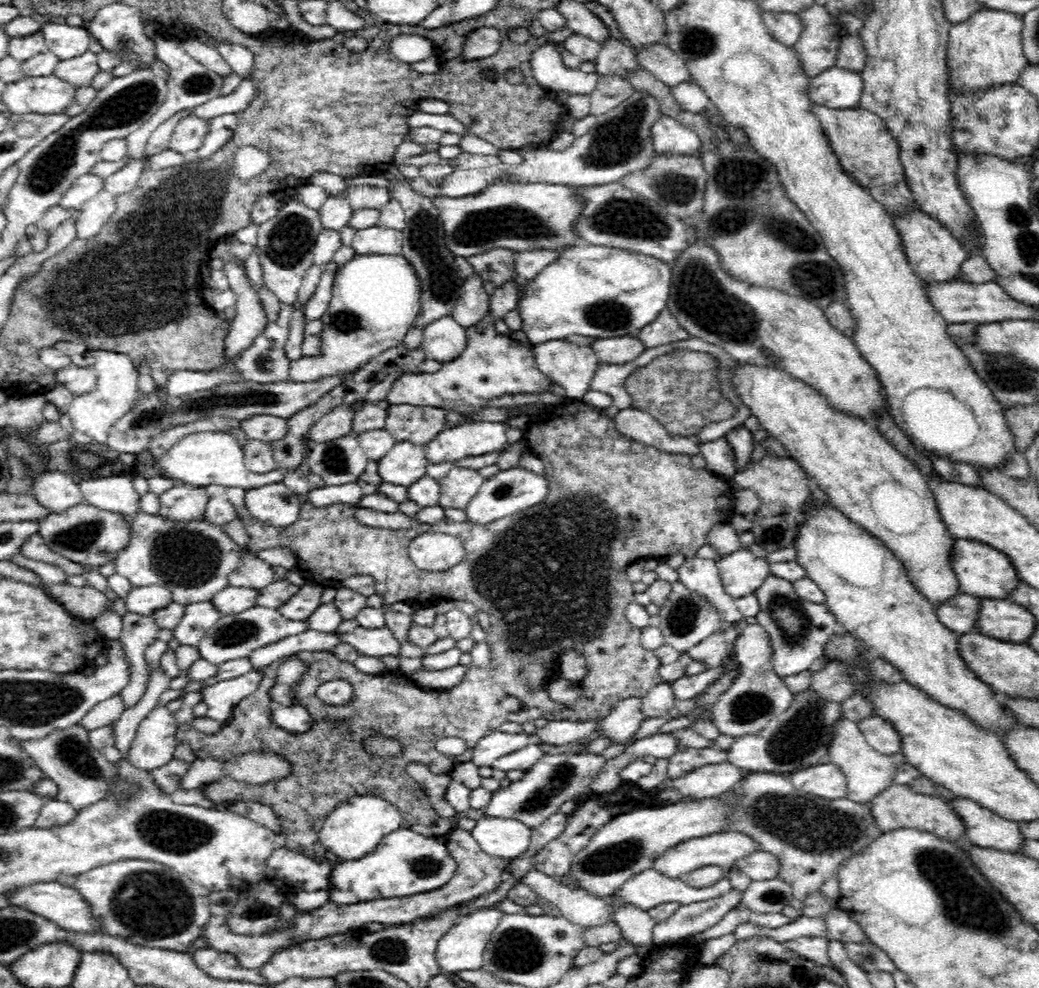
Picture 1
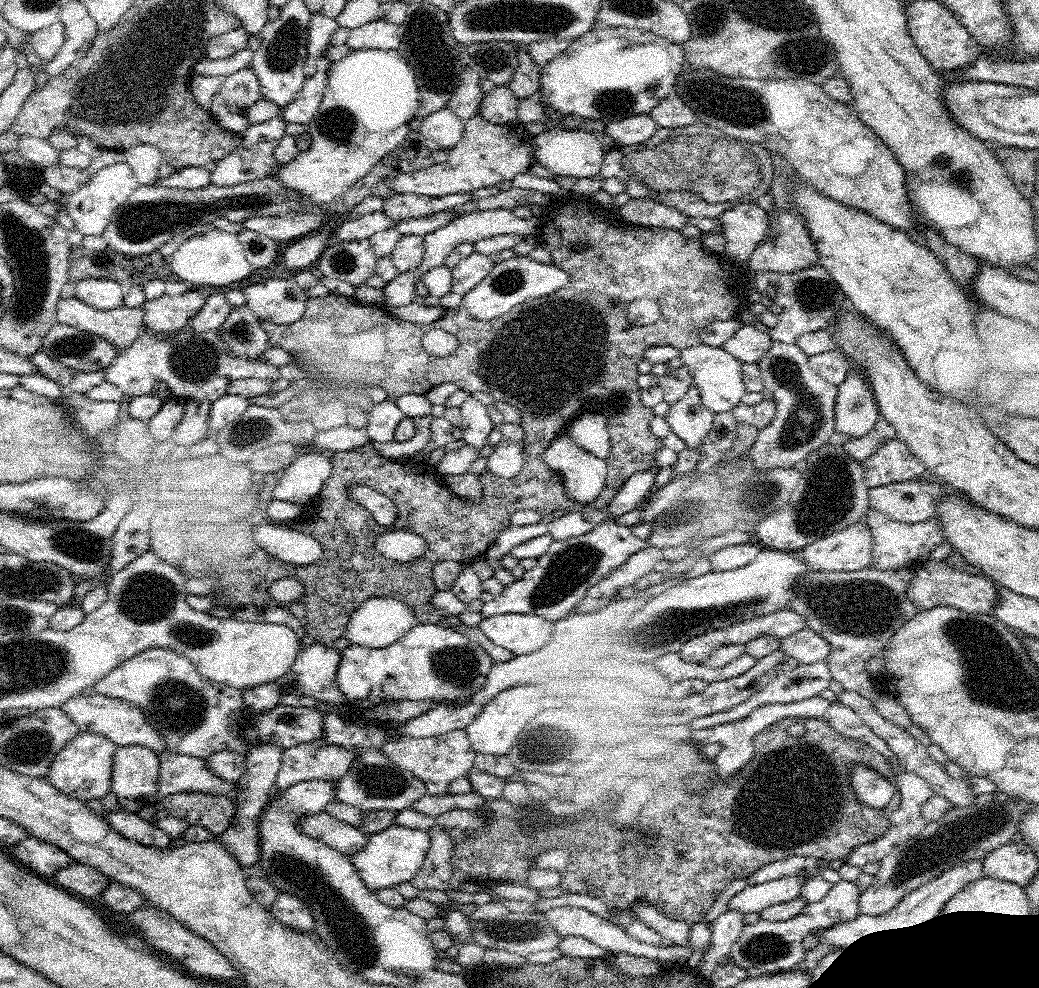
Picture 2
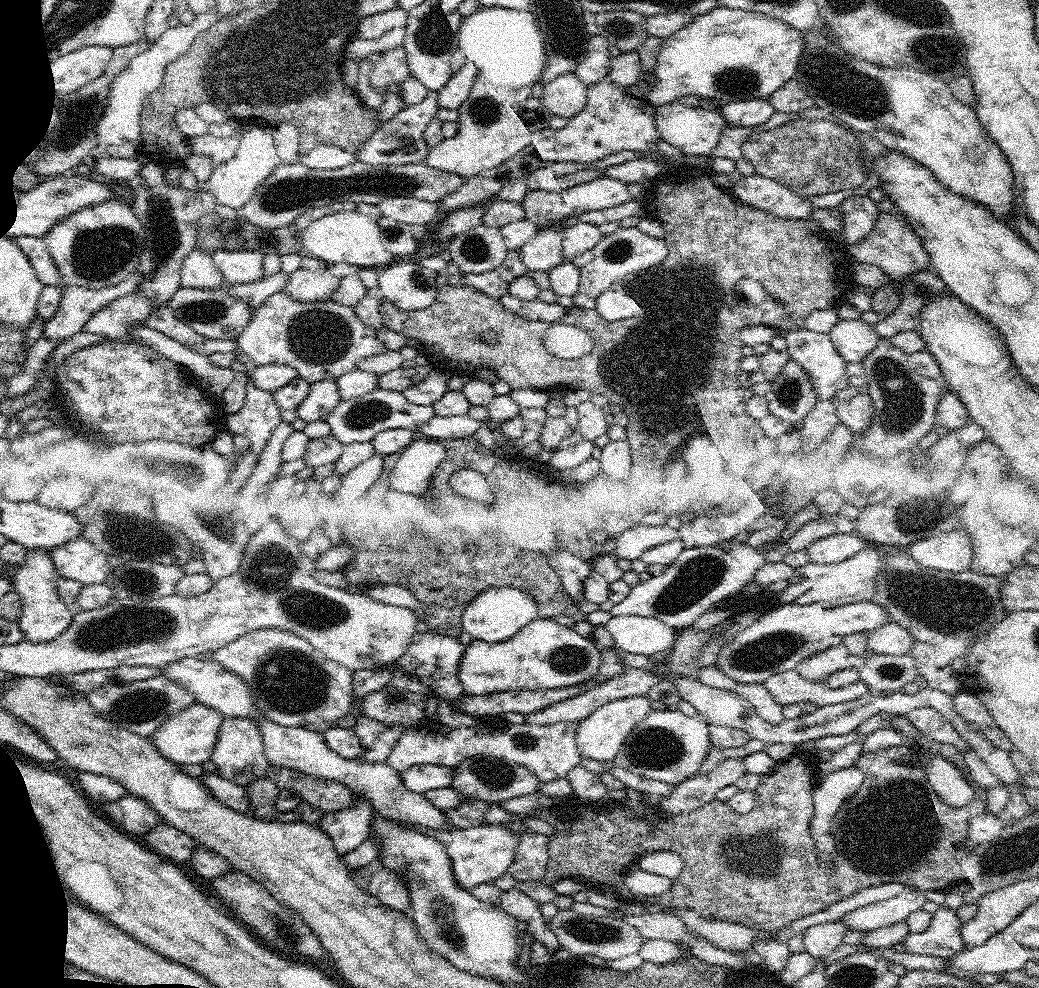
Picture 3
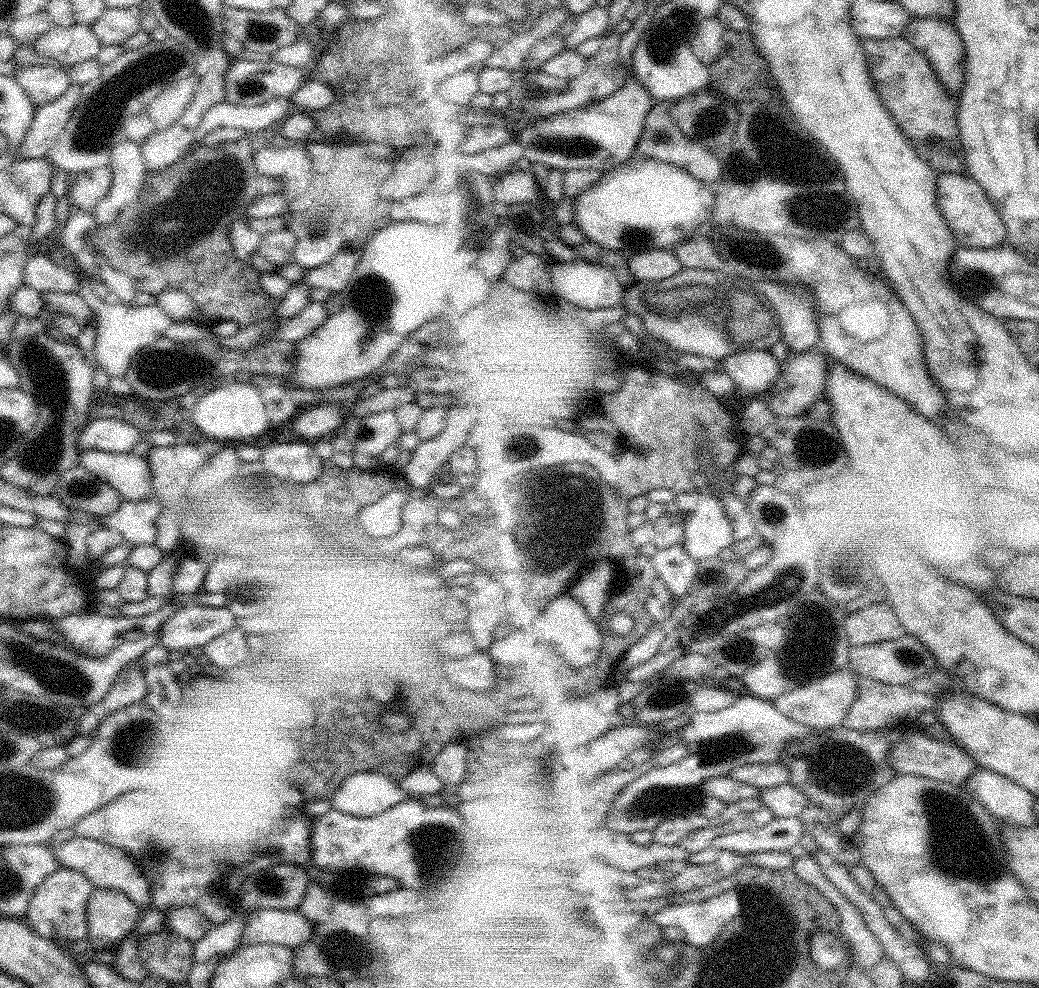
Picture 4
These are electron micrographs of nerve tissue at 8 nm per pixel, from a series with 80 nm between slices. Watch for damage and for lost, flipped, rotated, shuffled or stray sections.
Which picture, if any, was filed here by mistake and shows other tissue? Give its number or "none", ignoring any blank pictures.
none

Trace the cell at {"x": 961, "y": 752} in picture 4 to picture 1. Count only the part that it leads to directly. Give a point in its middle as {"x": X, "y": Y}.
{"x": 899, "y": 808}

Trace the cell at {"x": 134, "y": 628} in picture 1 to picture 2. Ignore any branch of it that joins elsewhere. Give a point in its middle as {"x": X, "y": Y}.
{"x": 133, "y": 443}

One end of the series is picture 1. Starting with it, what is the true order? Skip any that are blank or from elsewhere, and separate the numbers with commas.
1, 3, 2, 4

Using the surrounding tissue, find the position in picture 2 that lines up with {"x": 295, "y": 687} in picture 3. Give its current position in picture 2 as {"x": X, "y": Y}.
{"x": 182, "y": 711}

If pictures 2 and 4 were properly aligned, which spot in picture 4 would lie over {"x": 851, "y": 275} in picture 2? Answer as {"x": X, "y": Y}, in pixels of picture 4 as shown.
{"x": 853, "y": 433}

